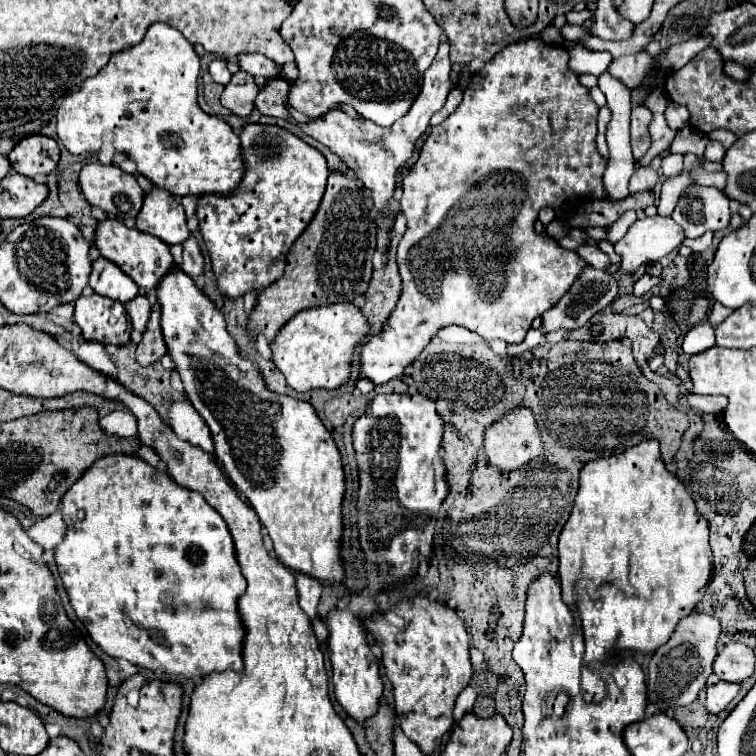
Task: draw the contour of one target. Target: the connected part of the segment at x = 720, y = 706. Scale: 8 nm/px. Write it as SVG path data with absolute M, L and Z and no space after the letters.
M719 682L715 686L709 686L707 700L705 700L707 710L713 714L719 714L721 710L725 710L727 704L737 696L739 688L741 688L739 684L727 684L727 682Z

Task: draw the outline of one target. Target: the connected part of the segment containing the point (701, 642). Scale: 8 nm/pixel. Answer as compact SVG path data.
M693 612L685 616L677 628L675 634L667 644L663 644L651 658L649 666L649 700L657 704L661 710L669 710L675 706L687 706L691 704L699 690L705 688L707 676L713 672L713 660L717 656L717 640L721 634L721 622L703 612Z

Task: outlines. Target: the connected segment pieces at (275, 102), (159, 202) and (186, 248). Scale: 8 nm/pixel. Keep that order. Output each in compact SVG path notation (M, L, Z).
M273 78L267 80L267 84L259 90L255 98L255 108L265 114L265 116L275 116L275 118L287 118L283 102L287 100L287 80L285 78Z
M151 186L145 194L143 210L135 226L141 232L157 236L165 244L181 244L189 236L183 206L173 194L167 194L167 190L159 186Z
M189 236L187 242L183 242L183 264L181 264L181 270L185 274L189 274L191 278L203 274L203 256L199 252L195 236Z

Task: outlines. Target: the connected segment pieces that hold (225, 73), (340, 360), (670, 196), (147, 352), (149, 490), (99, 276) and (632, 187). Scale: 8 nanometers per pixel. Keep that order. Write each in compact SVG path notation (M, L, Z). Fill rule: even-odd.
M213 60L209 64L209 74L217 84L223 84L223 86L229 84L229 80L231 80L231 72L227 70L227 62L225 60Z
M353 304L321 306L299 312L283 330L279 330L271 344L273 362L283 372L293 390L309 392L315 388L341 388L351 376L351 360L355 346L369 334L369 322Z
M681 172L677 178L668 178L663 183L661 188L661 198L659 198L659 204L657 204L657 210L661 216L671 216L681 192L689 186L689 176L685 172Z
M153 304L151 308L151 316L149 316L149 324L143 332L143 340L137 344L137 362L147 366L155 360L159 360L163 354L167 352L165 340L163 340L163 332L161 332L161 306Z
M111 454L111 456L99 458L69 488L69 492L61 500L61 512L67 524L67 534L63 542L55 548L55 562L59 568L59 576L63 580L63 586L69 594L69 600L73 604L77 618L85 624L89 636L93 638L97 646L101 646L103 652L107 652L113 658L125 658L133 662L135 666L143 666L151 672L155 670L159 672L159 668L163 668L165 674L179 674L185 678L203 678L211 672L221 672L221 670L235 670L235 672L243 670L245 628L237 612L237 602L243 596L243 590L247 590L247 582L239 570L239 562L235 558L235 544L233 544L231 532L227 530L227 524L223 522L221 514L203 500L201 494L179 486L169 474L155 470L153 466L149 466L137 456Z
M97 258L93 262L89 286L97 294L107 296L111 300L119 300L121 304L127 304L139 294L139 286L135 286L135 282L131 282L131 278L123 274L119 266L115 266L111 260L105 260L105 258Z
M639 166L635 170L635 174L631 176L631 184L629 184L629 192L645 192L645 190L653 190L653 186L657 184L659 174L651 168L651 166Z

